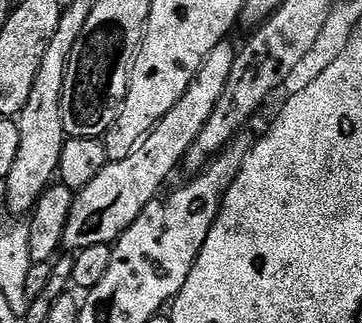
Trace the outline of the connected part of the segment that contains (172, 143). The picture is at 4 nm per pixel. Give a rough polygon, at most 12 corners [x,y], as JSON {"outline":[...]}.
{"outline":[[217,43],[129,155],[75,194],[64,246],[111,245],[186,158],[237,52]]}

